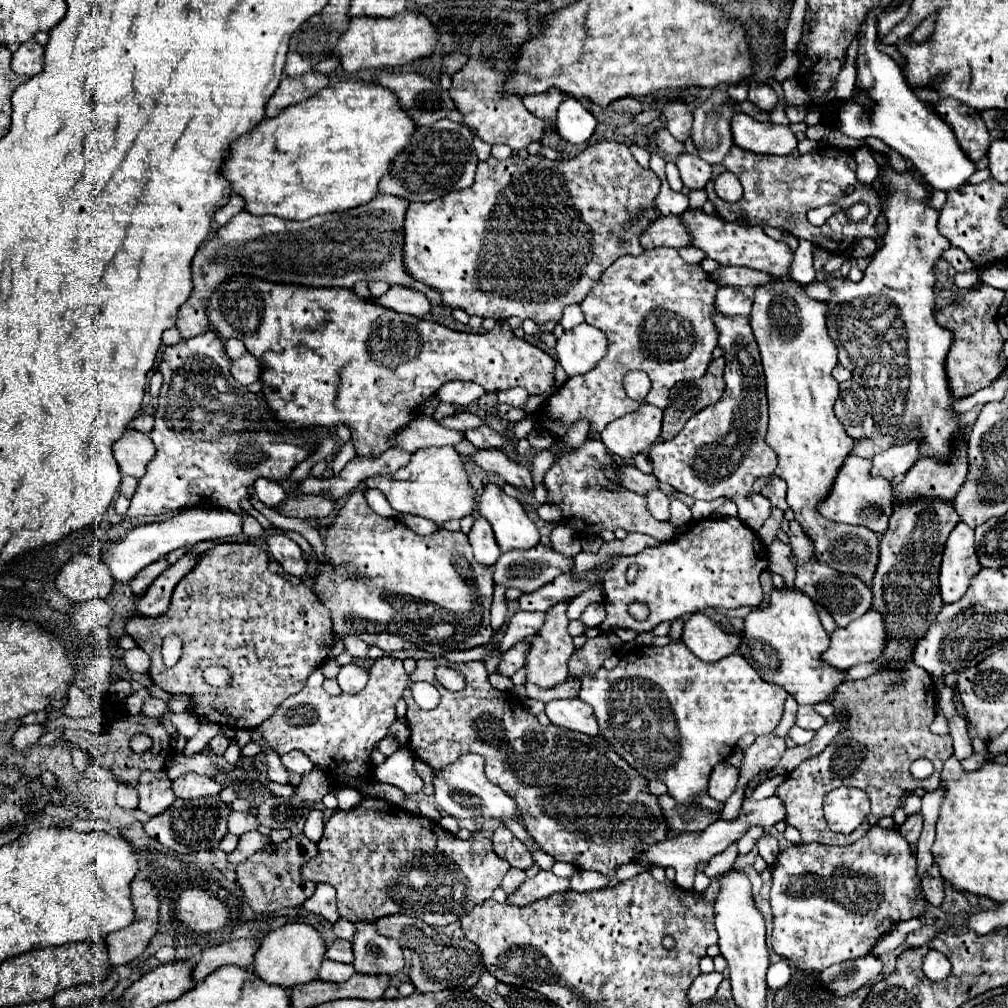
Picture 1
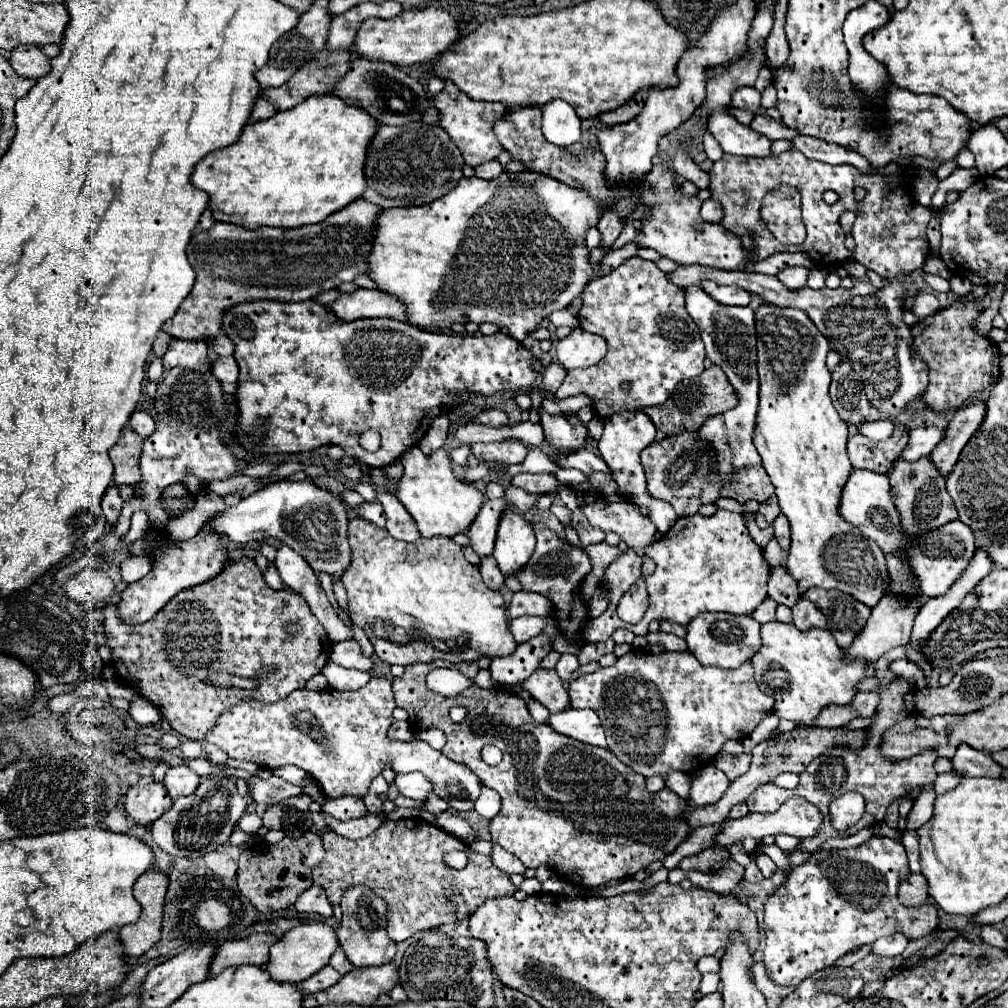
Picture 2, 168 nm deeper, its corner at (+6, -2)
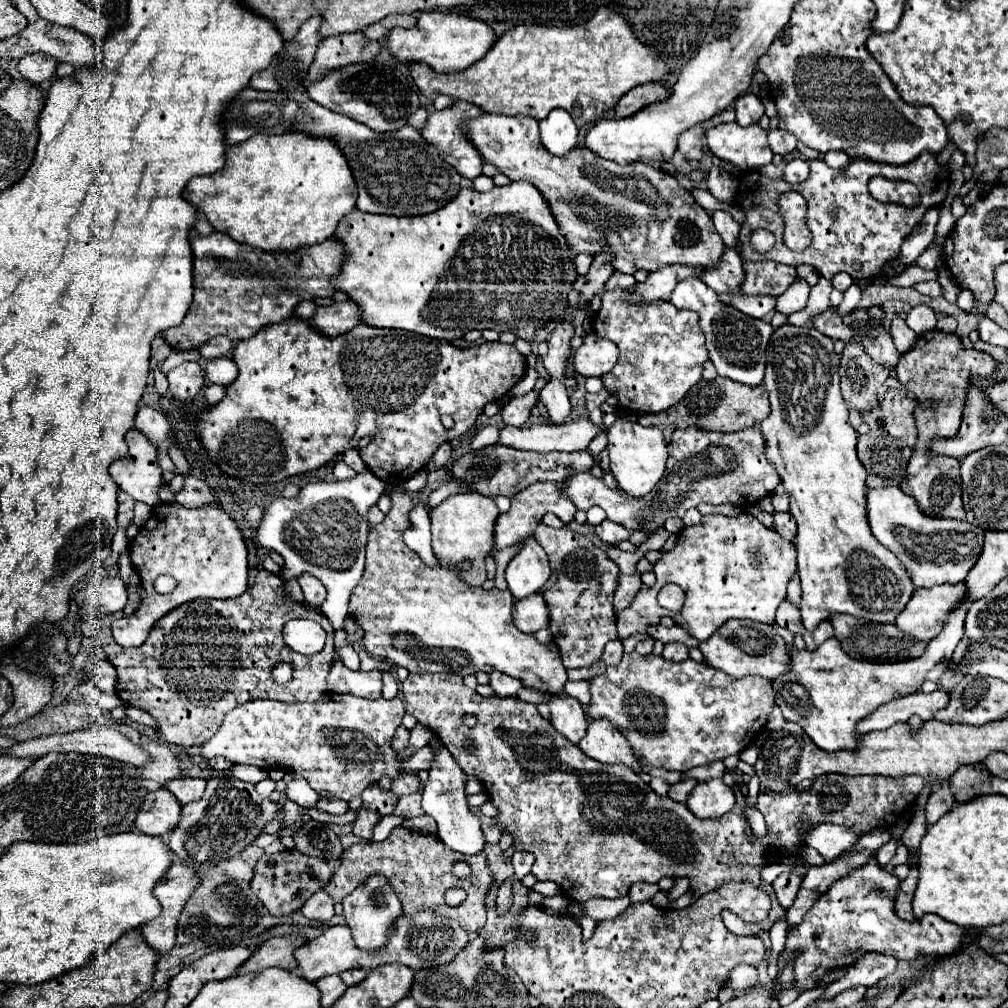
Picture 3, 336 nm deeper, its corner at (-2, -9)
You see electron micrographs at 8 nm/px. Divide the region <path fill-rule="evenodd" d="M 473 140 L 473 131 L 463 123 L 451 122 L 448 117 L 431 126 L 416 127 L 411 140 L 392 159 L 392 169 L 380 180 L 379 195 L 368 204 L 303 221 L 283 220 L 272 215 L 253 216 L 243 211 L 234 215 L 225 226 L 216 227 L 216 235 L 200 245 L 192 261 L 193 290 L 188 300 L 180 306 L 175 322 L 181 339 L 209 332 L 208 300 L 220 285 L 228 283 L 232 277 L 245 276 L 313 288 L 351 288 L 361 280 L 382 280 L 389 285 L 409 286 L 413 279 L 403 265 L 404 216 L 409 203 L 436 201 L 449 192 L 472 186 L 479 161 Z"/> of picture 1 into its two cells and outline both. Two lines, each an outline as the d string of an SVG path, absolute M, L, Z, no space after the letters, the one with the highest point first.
M448 117L438 120L431 126L416 127L411 140L400 150L399 155L392 159L392 169L380 180L379 193L397 196L408 201L408 203L426 203L443 198L449 192L469 188L474 183L479 161L473 140L475 140L473 131L470 131L463 123L451 122Z
M379 193L368 204L303 221L283 220L272 215L253 216L246 211L234 215L225 226L216 227L216 235L200 245L194 256L193 290L188 300L180 306L175 322L181 339L194 338L209 332L211 324L207 315L208 300L220 285L228 283L232 277L245 276L313 288L351 288L361 280L382 280L389 285L409 286L413 279L403 265L403 227L408 206L408 201L404 199Z

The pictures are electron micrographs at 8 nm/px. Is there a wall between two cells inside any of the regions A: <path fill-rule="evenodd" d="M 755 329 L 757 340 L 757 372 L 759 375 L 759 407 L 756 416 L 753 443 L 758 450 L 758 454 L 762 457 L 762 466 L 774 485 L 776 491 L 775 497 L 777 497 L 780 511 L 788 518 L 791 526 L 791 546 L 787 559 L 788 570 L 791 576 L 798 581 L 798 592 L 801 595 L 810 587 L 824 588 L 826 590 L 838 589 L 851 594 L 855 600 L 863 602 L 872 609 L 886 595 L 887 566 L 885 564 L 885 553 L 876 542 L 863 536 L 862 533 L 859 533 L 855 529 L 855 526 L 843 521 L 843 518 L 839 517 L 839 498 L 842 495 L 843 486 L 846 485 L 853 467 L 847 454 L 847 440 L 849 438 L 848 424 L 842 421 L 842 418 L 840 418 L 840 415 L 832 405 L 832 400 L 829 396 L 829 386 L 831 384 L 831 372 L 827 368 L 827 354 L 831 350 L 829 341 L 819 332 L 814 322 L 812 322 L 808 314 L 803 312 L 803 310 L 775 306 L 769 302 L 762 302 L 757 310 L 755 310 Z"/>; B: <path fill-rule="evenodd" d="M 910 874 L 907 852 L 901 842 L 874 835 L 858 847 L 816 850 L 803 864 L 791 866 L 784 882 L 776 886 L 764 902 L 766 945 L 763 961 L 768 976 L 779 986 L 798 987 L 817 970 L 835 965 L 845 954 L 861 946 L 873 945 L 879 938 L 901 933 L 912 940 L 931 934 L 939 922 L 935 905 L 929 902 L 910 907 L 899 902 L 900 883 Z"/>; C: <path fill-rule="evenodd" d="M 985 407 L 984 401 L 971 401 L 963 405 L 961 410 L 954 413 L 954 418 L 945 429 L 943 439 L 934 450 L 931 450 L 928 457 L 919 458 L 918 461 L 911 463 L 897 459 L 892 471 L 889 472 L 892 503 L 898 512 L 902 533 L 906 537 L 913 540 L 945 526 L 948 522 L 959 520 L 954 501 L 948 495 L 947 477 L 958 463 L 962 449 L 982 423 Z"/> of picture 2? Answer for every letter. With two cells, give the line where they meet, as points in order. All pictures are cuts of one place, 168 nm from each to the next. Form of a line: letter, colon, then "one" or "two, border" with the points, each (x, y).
A: one
B: one
C: two, border (927, 457), (935, 469), (946, 479)

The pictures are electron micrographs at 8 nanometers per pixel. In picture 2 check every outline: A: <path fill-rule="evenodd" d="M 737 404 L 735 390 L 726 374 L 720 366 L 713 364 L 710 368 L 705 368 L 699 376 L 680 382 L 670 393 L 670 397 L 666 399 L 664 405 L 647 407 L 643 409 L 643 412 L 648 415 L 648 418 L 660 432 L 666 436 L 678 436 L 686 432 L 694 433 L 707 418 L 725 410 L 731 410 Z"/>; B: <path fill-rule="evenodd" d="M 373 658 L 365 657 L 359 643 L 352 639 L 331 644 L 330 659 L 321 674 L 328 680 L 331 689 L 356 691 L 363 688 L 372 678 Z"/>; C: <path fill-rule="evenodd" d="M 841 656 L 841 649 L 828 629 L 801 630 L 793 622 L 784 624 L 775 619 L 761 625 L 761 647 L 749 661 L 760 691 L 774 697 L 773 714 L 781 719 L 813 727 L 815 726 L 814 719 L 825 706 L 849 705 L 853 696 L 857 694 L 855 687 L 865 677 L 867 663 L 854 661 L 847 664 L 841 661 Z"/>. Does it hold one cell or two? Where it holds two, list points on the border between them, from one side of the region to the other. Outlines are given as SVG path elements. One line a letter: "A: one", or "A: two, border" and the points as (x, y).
A: one
B: two, border (329, 661), (344, 667), (362, 669), (369, 672)
C: one

